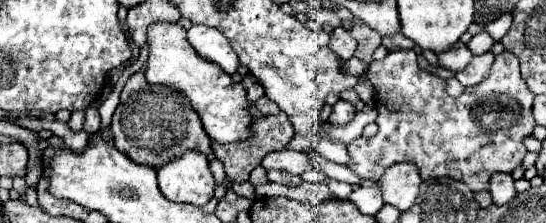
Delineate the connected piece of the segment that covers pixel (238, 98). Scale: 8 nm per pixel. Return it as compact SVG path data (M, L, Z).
M158 21L148 27L148 61L146 61L146 81L150 85L166 85L184 93L198 113L204 131L218 143L234 143L248 139L248 125L252 115L246 111L248 99L242 83L234 83L230 75L222 73L214 63L200 59L196 51L190 49L186 41L186 29L178 23Z

